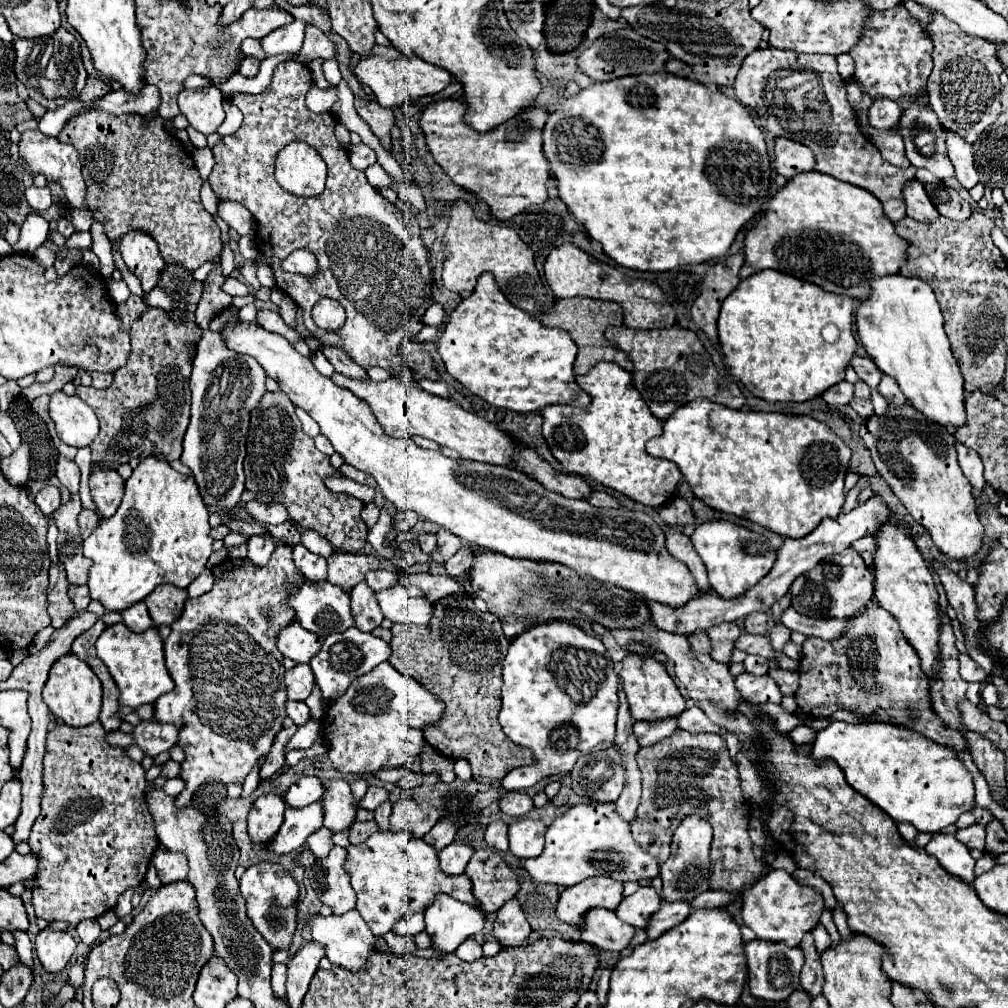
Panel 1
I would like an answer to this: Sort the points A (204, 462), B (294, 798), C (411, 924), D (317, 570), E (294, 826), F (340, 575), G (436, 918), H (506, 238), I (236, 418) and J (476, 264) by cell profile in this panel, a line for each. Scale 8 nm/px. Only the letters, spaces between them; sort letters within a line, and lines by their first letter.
A I
B
C
D
E
F
G
H J

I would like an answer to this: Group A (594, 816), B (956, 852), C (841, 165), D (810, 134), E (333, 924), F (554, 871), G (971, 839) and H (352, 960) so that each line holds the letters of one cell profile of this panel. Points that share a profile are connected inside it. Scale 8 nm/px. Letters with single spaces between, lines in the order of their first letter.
A F
B
C D
E H
G

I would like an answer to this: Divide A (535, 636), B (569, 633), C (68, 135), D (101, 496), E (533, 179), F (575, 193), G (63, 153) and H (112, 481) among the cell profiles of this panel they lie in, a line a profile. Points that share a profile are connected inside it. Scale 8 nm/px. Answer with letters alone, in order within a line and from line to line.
A B
C
D H
E
F
G

